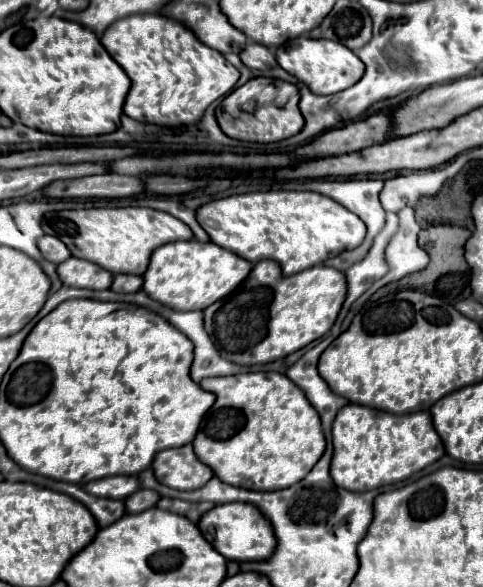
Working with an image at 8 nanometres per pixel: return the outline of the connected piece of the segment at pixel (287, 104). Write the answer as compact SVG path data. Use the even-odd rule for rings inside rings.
M254 77L227 95L215 115L225 135L239 141L271 143L293 137L303 129L303 117L297 105L299 91L295 85L274 78Z

